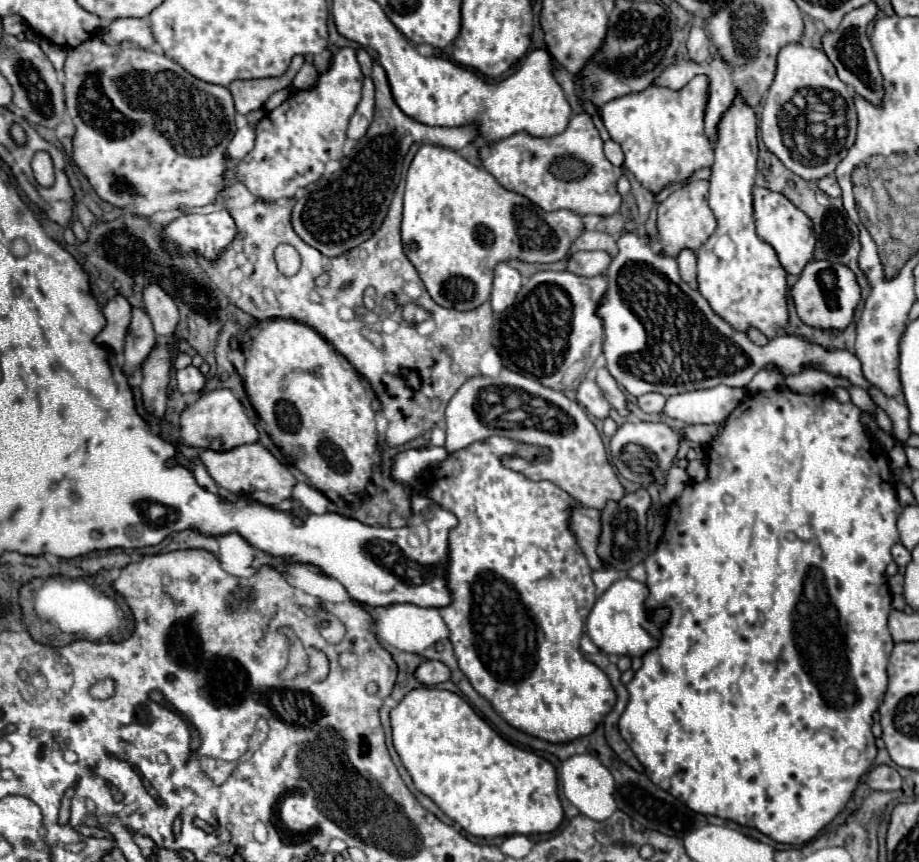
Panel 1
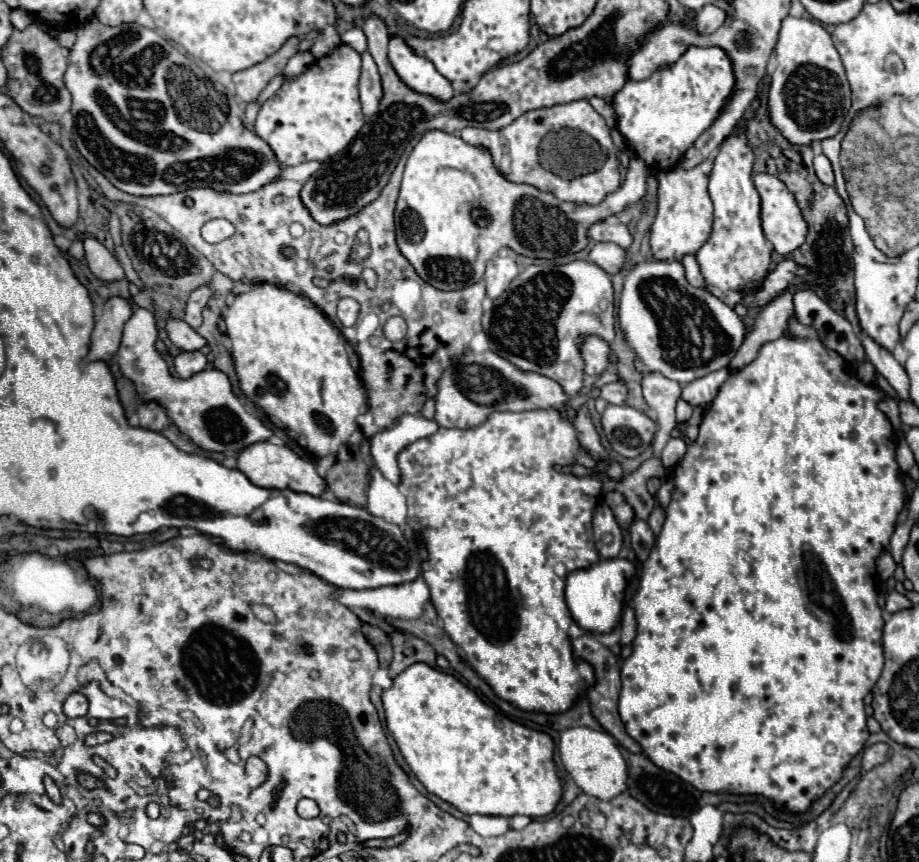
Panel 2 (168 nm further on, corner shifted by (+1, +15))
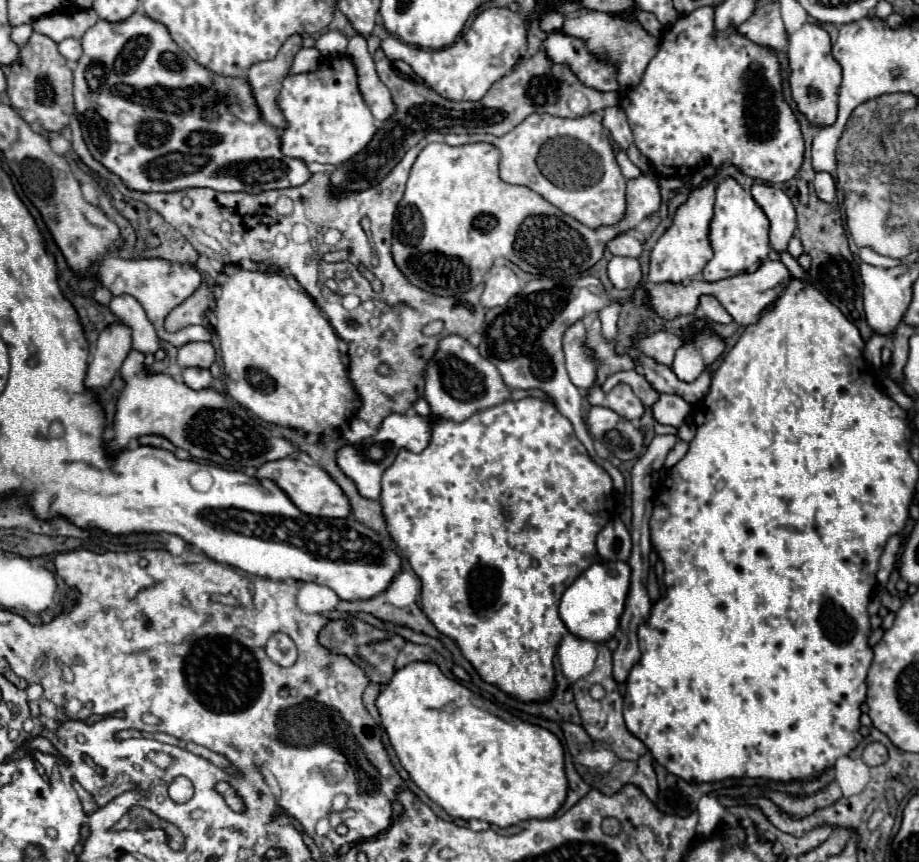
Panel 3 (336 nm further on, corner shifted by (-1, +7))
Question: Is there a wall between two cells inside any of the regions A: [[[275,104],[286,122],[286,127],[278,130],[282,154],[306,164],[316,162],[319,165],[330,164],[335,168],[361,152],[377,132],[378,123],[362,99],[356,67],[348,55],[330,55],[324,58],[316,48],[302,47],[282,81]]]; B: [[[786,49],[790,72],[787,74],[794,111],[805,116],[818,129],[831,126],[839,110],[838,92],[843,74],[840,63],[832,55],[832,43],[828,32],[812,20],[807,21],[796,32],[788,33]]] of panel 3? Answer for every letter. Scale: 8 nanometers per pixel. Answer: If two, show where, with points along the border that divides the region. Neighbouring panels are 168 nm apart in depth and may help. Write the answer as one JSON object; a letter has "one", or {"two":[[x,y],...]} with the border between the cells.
{"A":{"two":[[324,58],[318,67],[311,71],[287,75]]},"B":"one"}

